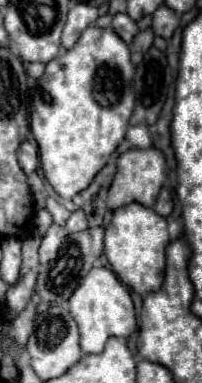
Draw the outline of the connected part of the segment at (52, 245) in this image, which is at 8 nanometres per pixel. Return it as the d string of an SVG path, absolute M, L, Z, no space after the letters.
M52 223L50 229L48 229L48 233L46 233L44 239L42 239L42 245L40 245L40 263L42 263L42 265L54 261L54 255L58 255L58 249L62 247L64 239L66 239L64 227Z

